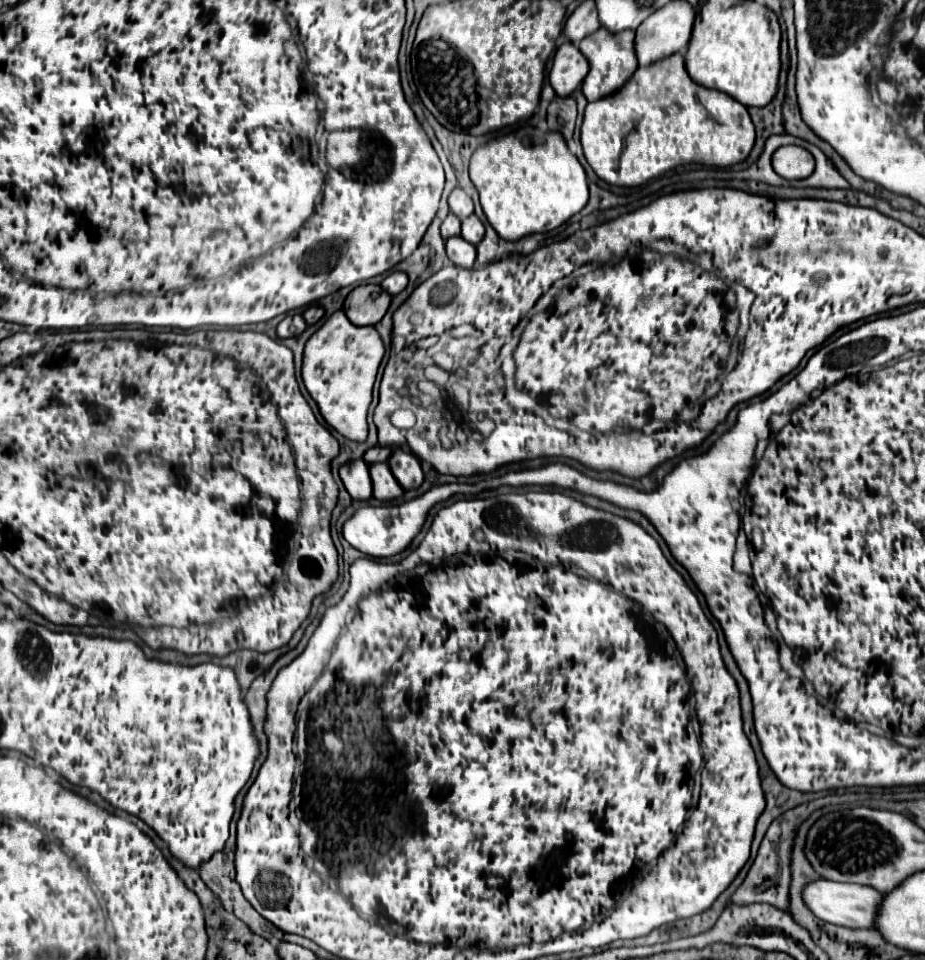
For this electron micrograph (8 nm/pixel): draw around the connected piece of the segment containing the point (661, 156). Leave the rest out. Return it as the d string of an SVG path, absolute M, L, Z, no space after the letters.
M681 54L637 68L621 90L589 102L581 126L581 144L589 166L599 178L615 186L639 186L679 164L697 162L709 166L731 166L749 156L753 142L755 126L747 108L721 90L705 90L695 84L685 70Z

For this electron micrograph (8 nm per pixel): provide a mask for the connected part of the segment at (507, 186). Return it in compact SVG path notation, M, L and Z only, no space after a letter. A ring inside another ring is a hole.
M523 126L513 134L491 138L471 156L469 176L479 190L483 212L489 224L505 240L519 240L535 232L549 232L589 200L587 176L577 156L573 156L559 132L541 132Z

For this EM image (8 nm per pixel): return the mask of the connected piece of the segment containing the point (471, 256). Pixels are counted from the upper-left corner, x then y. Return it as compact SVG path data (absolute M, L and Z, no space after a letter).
M453 236L449 240L445 240L445 248L447 248L447 256L455 266L461 268L473 268L475 262L475 246L469 244L467 240L463 240L461 236Z

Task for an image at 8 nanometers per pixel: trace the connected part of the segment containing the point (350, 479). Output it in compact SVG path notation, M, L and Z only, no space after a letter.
M353 460L343 464L339 476L353 500L371 498L371 476L369 476L369 464L365 460Z

